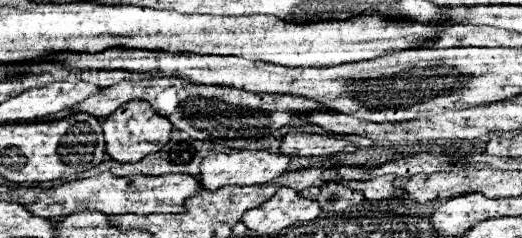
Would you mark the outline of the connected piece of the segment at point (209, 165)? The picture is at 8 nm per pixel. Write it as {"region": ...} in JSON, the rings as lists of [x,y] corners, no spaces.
{"region":[[[237,150],[231,154],[211,154],[201,164],[201,186],[207,190],[219,190],[229,184],[237,186],[251,186],[251,184],[265,184],[273,182],[277,176],[285,174],[289,168],[291,158],[283,154],[271,154],[267,150]]]}

